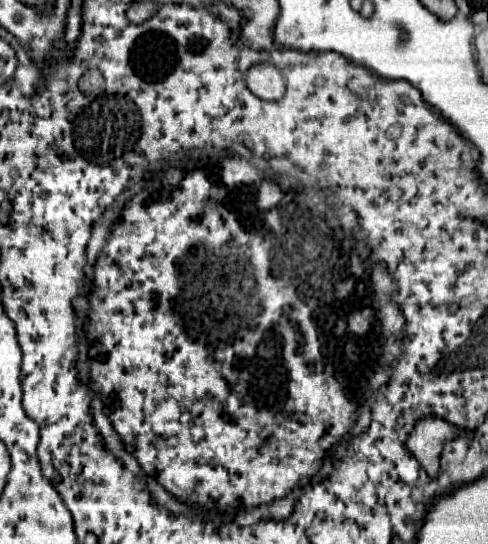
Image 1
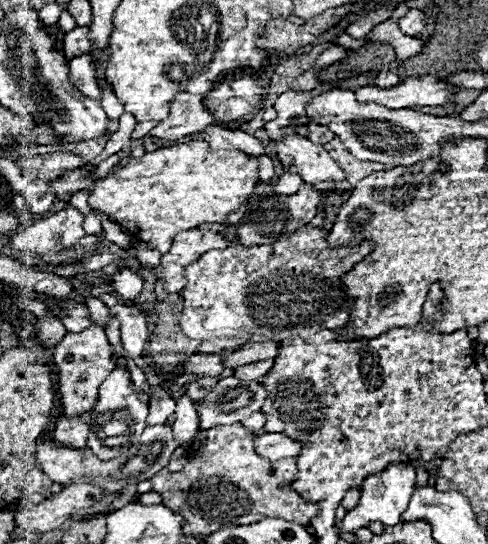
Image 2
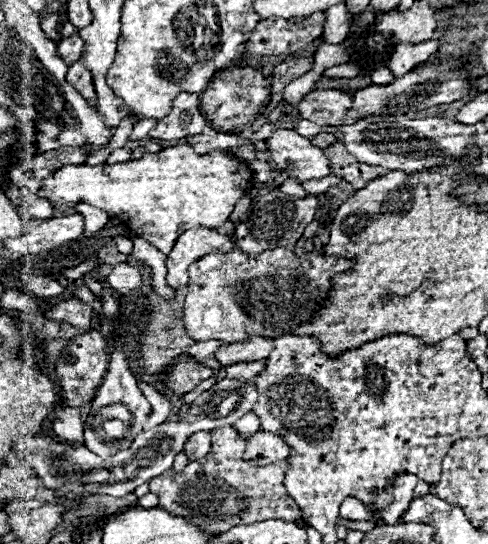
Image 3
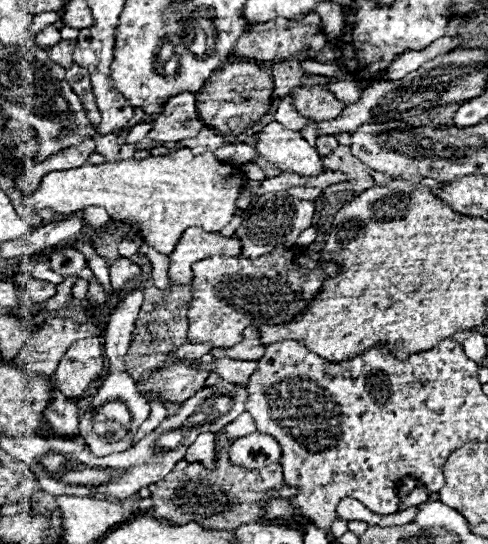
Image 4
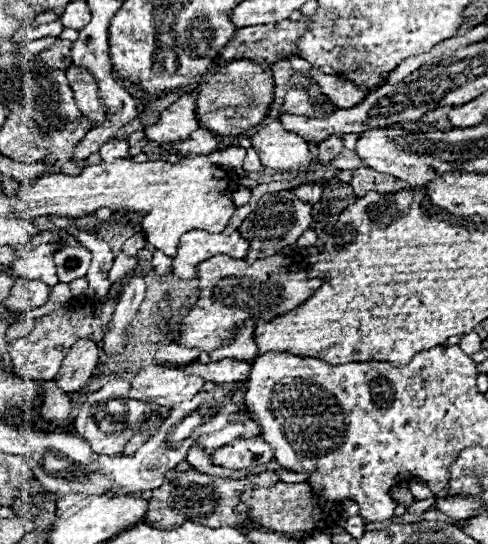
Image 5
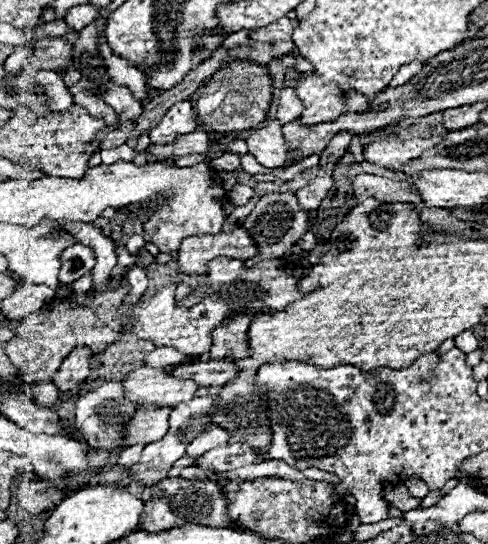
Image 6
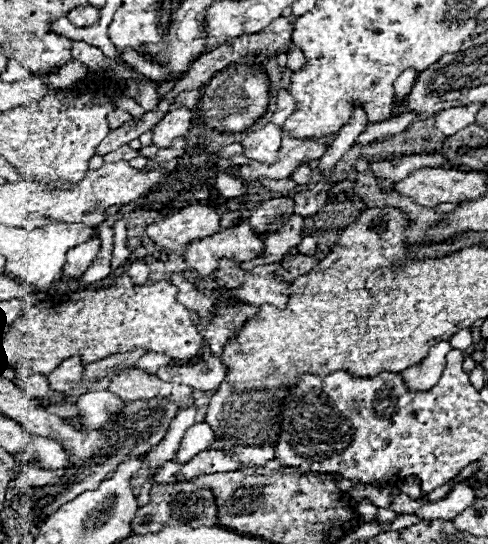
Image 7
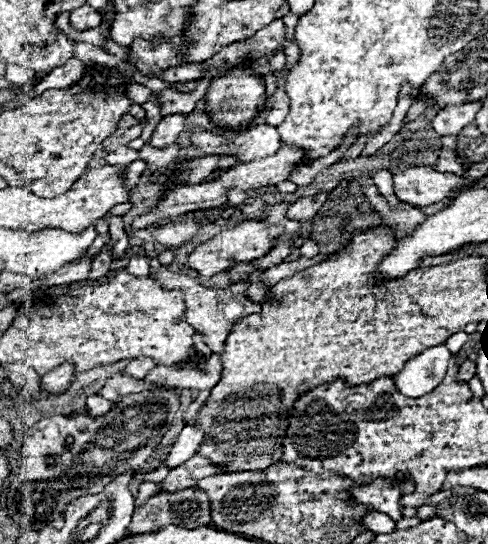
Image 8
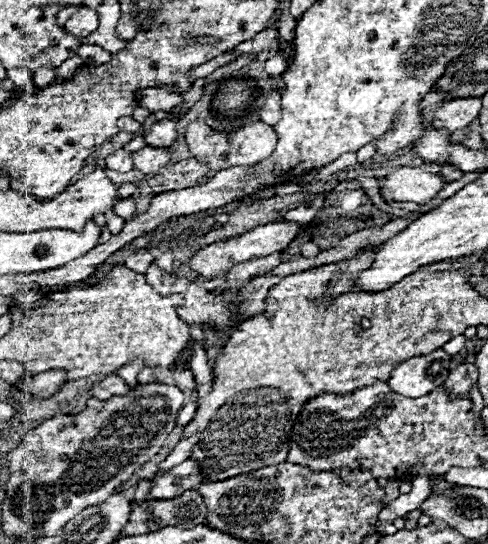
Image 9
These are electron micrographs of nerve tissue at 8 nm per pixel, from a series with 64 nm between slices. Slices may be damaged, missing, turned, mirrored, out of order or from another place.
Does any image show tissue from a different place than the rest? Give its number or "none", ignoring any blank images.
1

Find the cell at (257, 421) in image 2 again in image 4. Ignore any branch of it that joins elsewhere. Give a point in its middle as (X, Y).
(243, 425)

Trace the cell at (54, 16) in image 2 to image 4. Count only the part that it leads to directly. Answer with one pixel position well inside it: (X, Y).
(50, 35)

